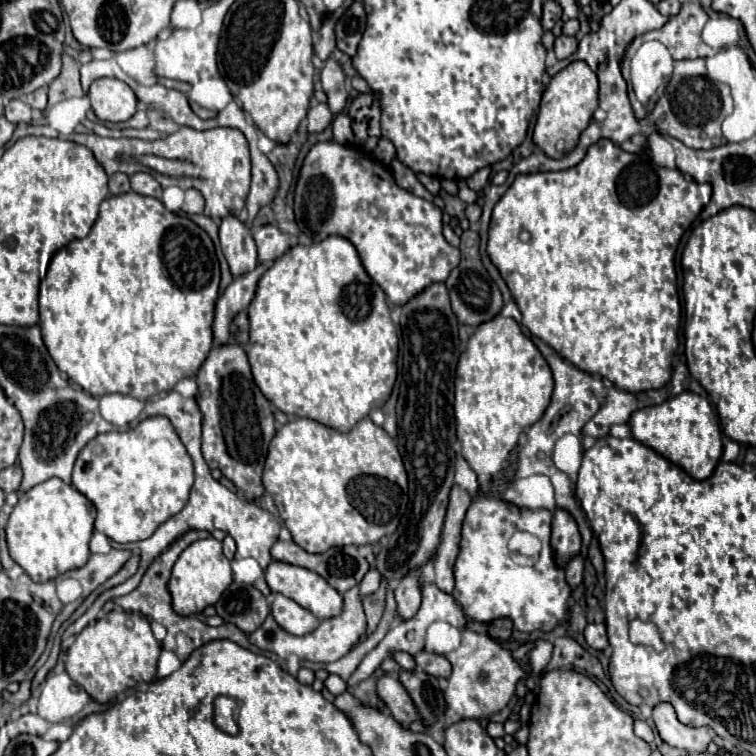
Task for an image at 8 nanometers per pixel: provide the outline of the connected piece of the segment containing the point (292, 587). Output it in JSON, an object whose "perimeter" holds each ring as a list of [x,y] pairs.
{"perimeter":[[[272,561],[266,569],[266,583],[272,593],[280,593],[314,613],[320,621],[342,613],[342,595],[318,573],[304,567]]]}

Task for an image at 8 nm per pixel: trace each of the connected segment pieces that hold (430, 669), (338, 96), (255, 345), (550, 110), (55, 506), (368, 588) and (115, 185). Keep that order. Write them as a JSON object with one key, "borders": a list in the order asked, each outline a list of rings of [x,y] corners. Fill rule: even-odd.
{"borders":[[[[422,651],[422,653],[418,653],[414,659],[416,659],[416,665],[418,665],[422,671],[426,671],[426,673],[430,673],[430,675],[434,675],[434,677],[448,677],[450,671],[452,671],[448,659],[446,659],[444,655],[438,655],[438,653]]],[[[332,57],[326,59],[326,65],[324,65],[322,73],[320,73],[320,85],[322,85],[322,91],[328,97],[328,107],[332,109],[332,113],[338,115],[346,105],[348,91],[346,91],[344,71]]],[[[328,237],[314,245],[288,249],[260,277],[256,297],[248,307],[250,343],[244,345],[252,375],[262,395],[282,413],[314,419],[348,433],[372,409],[382,407],[396,381],[398,337],[390,319],[386,295],[364,271],[356,247],[344,237]]],[[[574,61],[568,67],[564,67],[560,73],[556,73],[546,87],[534,127],[532,141],[552,159],[564,157],[578,145],[578,137],[586,129],[586,125],[592,119],[594,109],[598,107],[599,85],[596,73],[584,63],[584,61]]],[[[48,479],[22,493],[6,525],[10,557],[26,571],[32,581],[50,581],[66,571],[80,569],[88,557],[88,543],[94,531],[96,509],[72,485]]],[[[371,566],[359,584],[360,595],[366,595],[378,590],[381,582],[381,575],[375,567]]],[[[114,173],[108,181],[108,189],[112,195],[122,195],[122,193],[128,193],[130,191],[130,181],[128,181],[128,175],[124,173]]]]}

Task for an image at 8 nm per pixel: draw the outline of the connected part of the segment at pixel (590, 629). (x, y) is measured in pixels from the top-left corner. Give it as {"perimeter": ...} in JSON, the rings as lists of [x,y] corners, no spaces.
{"perimeter":[[[592,623],[592,625],[588,625],[586,629],[584,629],[584,639],[586,639],[586,643],[592,647],[592,649],[598,649],[598,651],[602,651],[602,649],[606,649],[608,647],[608,635],[606,635],[606,625],[596,625],[596,623]]]}

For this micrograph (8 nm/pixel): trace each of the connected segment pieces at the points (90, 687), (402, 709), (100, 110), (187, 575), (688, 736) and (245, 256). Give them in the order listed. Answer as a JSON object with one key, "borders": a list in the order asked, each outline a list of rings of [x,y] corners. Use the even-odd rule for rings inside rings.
{"borders":[[[[112,611],[104,619],[90,623],[68,649],[66,673],[76,681],[94,701],[110,703],[120,693],[136,687],[140,681],[150,683],[156,673],[156,661],[162,647],[154,639],[150,621],[138,613]]],[[[384,675],[378,681],[378,695],[402,725],[410,725],[418,721],[418,709],[412,697],[406,693],[404,685],[394,675]]],[[[96,79],[90,85],[90,103],[100,121],[120,123],[128,121],[136,113],[136,95],[134,91],[118,79]]],[[[214,537],[194,541],[178,557],[172,569],[172,577],[168,583],[168,591],[172,595],[172,607],[182,617],[202,613],[208,605],[214,605],[218,601],[218,597],[226,591],[230,583],[232,583],[232,569],[230,561],[222,553],[222,541],[216,541]]],[[[660,703],[654,707],[654,725],[658,729],[658,735],[662,741],[666,741],[672,747],[684,749],[688,753],[700,753],[706,751],[712,743],[712,737],[706,727],[686,727],[676,719],[674,707],[670,703]]],[[[232,215],[222,219],[220,245],[222,245],[222,253],[228,261],[230,273],[234,273],[234,277],[244,275],[258,265],[256,245],[254,245],[250,229]]]]}

